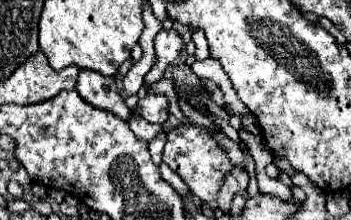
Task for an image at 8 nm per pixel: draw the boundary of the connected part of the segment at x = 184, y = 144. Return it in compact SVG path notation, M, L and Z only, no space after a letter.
M181 124L169 130L167 144L163 150L163 162L181 176L181 180L187 184L191 194L199 196L207 204L217 202L217 194L219 194L219 188L223 186L223 178L233 168L225 148L221 148L219 142L213 138L213 132L215 130L209 130L197 124Z

